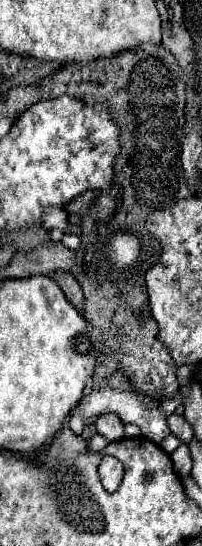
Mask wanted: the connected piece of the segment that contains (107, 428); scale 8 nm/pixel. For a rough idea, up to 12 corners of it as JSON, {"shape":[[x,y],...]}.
{"shape":[[114,413],[94,421],[108,441],[124,437],[124,423]]}

